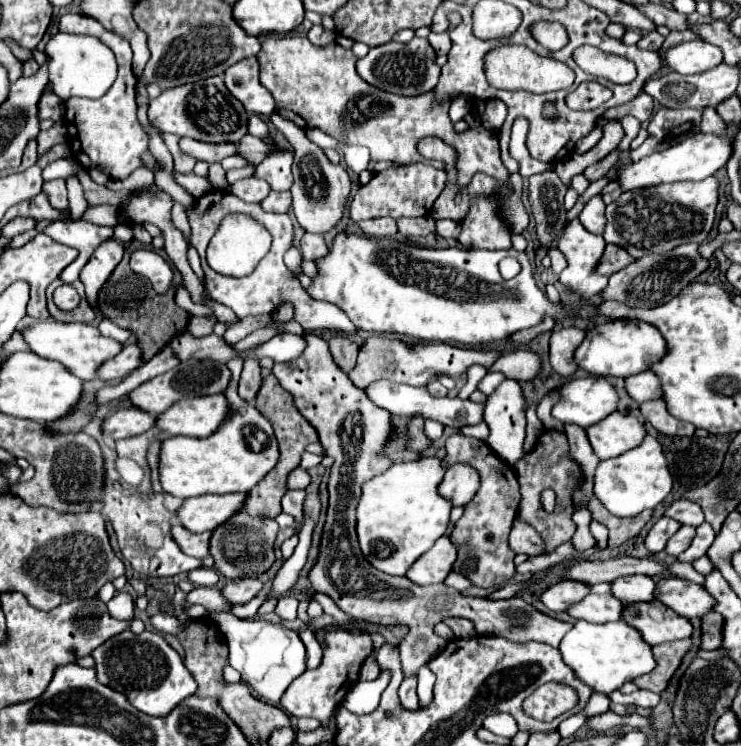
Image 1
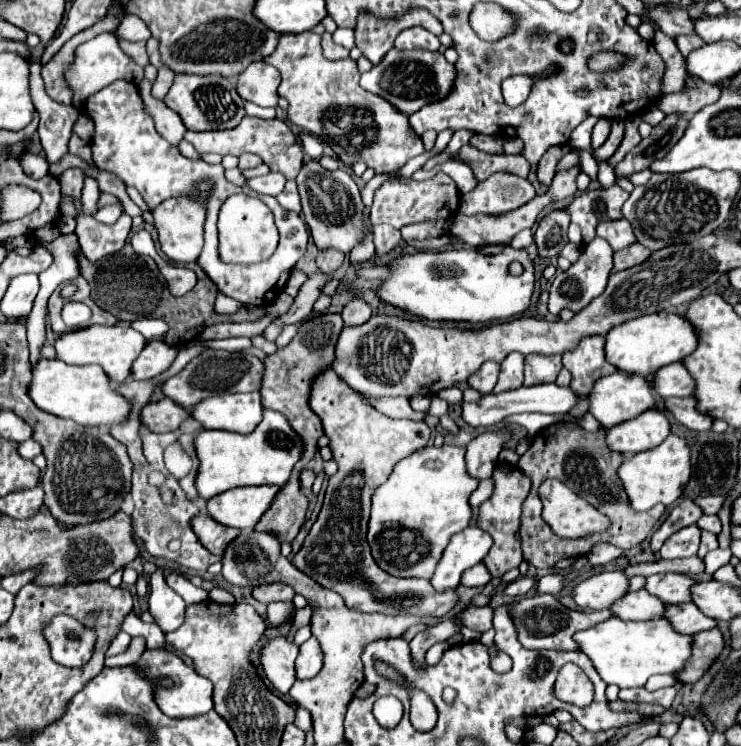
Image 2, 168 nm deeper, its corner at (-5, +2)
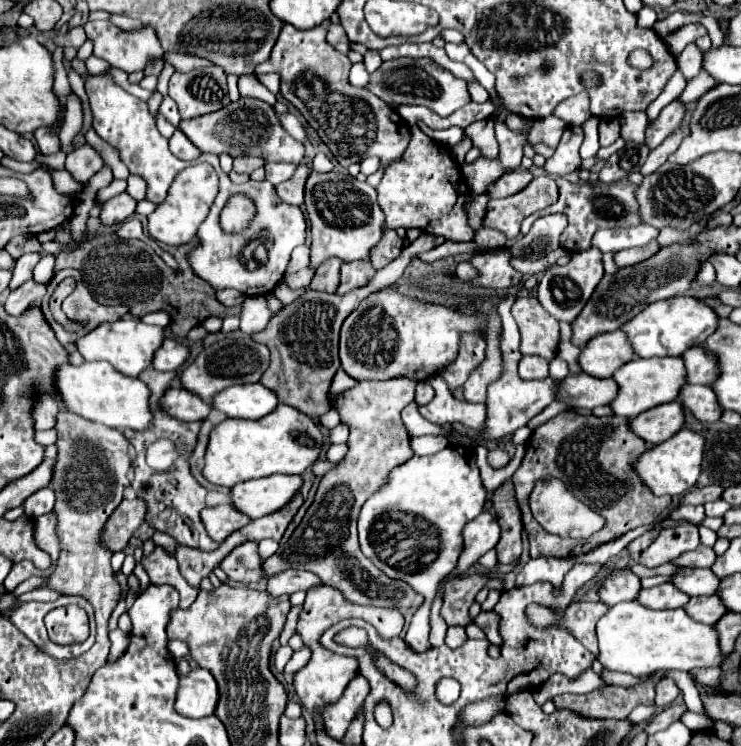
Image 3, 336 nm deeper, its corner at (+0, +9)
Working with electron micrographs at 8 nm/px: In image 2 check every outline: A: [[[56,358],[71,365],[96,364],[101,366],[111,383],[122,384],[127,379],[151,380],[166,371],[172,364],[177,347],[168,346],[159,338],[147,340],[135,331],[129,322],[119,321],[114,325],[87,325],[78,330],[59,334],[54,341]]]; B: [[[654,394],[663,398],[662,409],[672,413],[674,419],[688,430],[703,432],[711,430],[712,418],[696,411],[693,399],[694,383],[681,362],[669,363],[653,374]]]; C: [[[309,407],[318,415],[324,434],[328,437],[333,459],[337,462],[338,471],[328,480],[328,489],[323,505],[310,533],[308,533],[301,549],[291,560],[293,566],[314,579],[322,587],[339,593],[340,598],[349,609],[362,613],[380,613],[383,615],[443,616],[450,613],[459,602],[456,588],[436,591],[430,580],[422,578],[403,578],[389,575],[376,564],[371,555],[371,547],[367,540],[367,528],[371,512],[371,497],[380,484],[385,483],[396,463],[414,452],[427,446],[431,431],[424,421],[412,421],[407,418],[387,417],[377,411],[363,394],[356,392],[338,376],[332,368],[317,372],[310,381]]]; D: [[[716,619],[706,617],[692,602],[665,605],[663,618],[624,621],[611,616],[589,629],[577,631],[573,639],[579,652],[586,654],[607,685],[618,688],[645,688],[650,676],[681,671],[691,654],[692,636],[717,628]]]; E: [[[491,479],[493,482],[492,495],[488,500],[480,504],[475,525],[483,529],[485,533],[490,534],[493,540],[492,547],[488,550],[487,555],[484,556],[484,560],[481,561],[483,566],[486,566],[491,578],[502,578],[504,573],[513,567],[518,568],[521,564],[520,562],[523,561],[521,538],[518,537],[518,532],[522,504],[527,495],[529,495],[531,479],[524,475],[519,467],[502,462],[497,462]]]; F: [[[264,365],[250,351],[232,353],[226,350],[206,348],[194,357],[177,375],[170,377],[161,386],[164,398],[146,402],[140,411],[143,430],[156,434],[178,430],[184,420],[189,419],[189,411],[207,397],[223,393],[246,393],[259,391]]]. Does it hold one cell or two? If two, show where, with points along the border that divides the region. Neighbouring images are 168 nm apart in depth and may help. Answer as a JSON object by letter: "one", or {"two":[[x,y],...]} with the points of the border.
{"A":{"two":[[147,340],[133,360],[129,373],[130,378]]},"B":{"two":[[692,396],[668,396],[664,400]]},"C":"one","D":{"two":[[663,618],[677,632],[691,636]]},"E":"one","F":{"two":[[164,396],[179,404],[188,412]]}}

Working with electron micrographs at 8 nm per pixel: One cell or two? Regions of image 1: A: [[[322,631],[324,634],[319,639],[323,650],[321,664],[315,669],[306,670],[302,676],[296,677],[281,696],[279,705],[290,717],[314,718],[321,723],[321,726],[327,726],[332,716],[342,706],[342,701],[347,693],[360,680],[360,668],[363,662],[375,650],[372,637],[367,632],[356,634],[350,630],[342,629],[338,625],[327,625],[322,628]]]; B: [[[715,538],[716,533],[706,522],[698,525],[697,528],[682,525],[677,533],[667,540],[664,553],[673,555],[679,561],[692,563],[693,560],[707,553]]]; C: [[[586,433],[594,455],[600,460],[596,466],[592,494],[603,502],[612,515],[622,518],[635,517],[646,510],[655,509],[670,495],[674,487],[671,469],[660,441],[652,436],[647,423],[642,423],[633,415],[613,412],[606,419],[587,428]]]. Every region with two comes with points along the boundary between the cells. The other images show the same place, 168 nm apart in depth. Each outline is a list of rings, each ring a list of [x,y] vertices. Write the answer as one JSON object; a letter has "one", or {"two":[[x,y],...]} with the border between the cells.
{"A":"one","B":{"two":[[696,528],[690,545],[676,558]]},"C":{"two":[[649,431],[633,448],[614,457],[600,460]]}}

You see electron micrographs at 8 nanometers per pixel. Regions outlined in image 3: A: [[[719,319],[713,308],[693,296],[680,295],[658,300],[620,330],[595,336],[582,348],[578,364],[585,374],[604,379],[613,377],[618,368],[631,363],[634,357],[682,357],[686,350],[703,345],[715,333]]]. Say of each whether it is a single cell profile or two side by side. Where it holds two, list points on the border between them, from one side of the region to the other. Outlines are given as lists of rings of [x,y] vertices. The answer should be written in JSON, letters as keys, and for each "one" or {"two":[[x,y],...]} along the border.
{"A":{"two":[[620,329],[629,338],[630,345],[636,356]]}}

